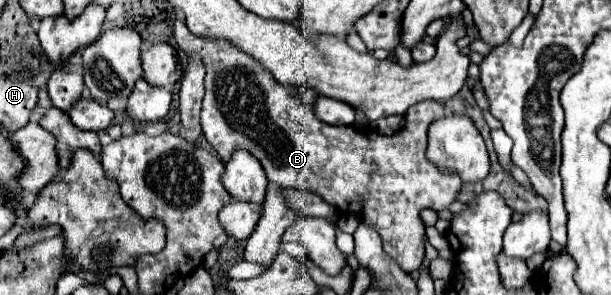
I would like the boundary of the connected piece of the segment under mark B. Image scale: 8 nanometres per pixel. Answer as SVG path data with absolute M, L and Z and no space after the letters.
M180 21L174 23L174 37L180 49L186 55L196 55L202 59L206 69L206 95L202 103L202 131L208 143L218 151L222 161L228 161L232 151L248 149L262 163L268 181L278 183L282 187L296 187L304 191L312 191L320 195L324 201L342 211L358 213L366 223L370 223L382 237L384 253L394 259L402 271L412 273L422 265L424 259L424 223L420 219L422 209L442 211L448 209L460 191L460 177L456 171L440 171L434 163L428 161L428 127L434 119L444 117L444 107L436 101L422 101L412 105L406 111L406 127L394 135L380 135L376 131L354 131L352 127L334 127L316 119L314 101L318 93L308 87L280 85L274 75L244 55L244 51L236 51L232 43L224 43L224 39L204 39L200 35L192 35L188 27Z

